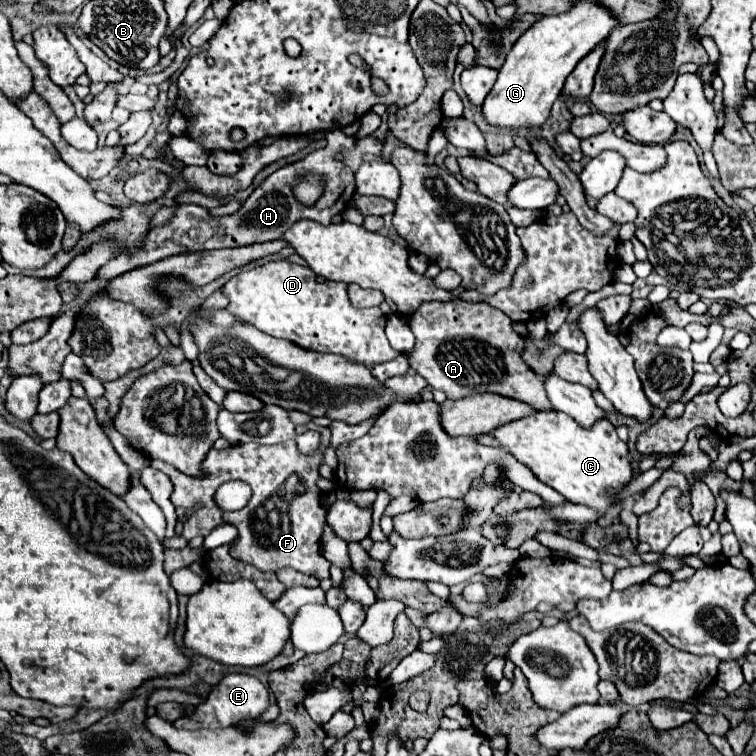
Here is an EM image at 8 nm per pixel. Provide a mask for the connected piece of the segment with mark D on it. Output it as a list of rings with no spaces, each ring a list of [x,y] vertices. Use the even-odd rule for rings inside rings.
[[[286,259],[268,261],[232,277],[226,285],[222,285],[222,293],[230,299],[226,307],[228,313],[268,335],[284,337],[304,349],[336,353],[368,369],[400,355],[392,349],[384,335],[386,315],[380,307],[352,307],[348,285],[334,281],[318,283],[316,275],[304,265],[292,265]]]

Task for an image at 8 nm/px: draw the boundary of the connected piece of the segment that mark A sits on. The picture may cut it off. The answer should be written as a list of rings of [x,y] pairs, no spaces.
[[[452,291],[452,301],[422,303],[409,320],[409,326],[416,338],[414,349],[408,353],[410,367],[416,373],[420,373],[432,389],[444,391],[448,395],[448,399],[462,399],[462,397],[470,397],[474,393],[488,391],[488,393],[498,393],[504,397],[524,401],[538,411],[552,409],[552,405],[544,393],[542,379],[532,369],[528,369],[528,365],[522,359],[524,337],[512,329],[512,321],[500,309],[496,309],[484,301],[478,301],[478,303],[464,301],[456,291]]]

